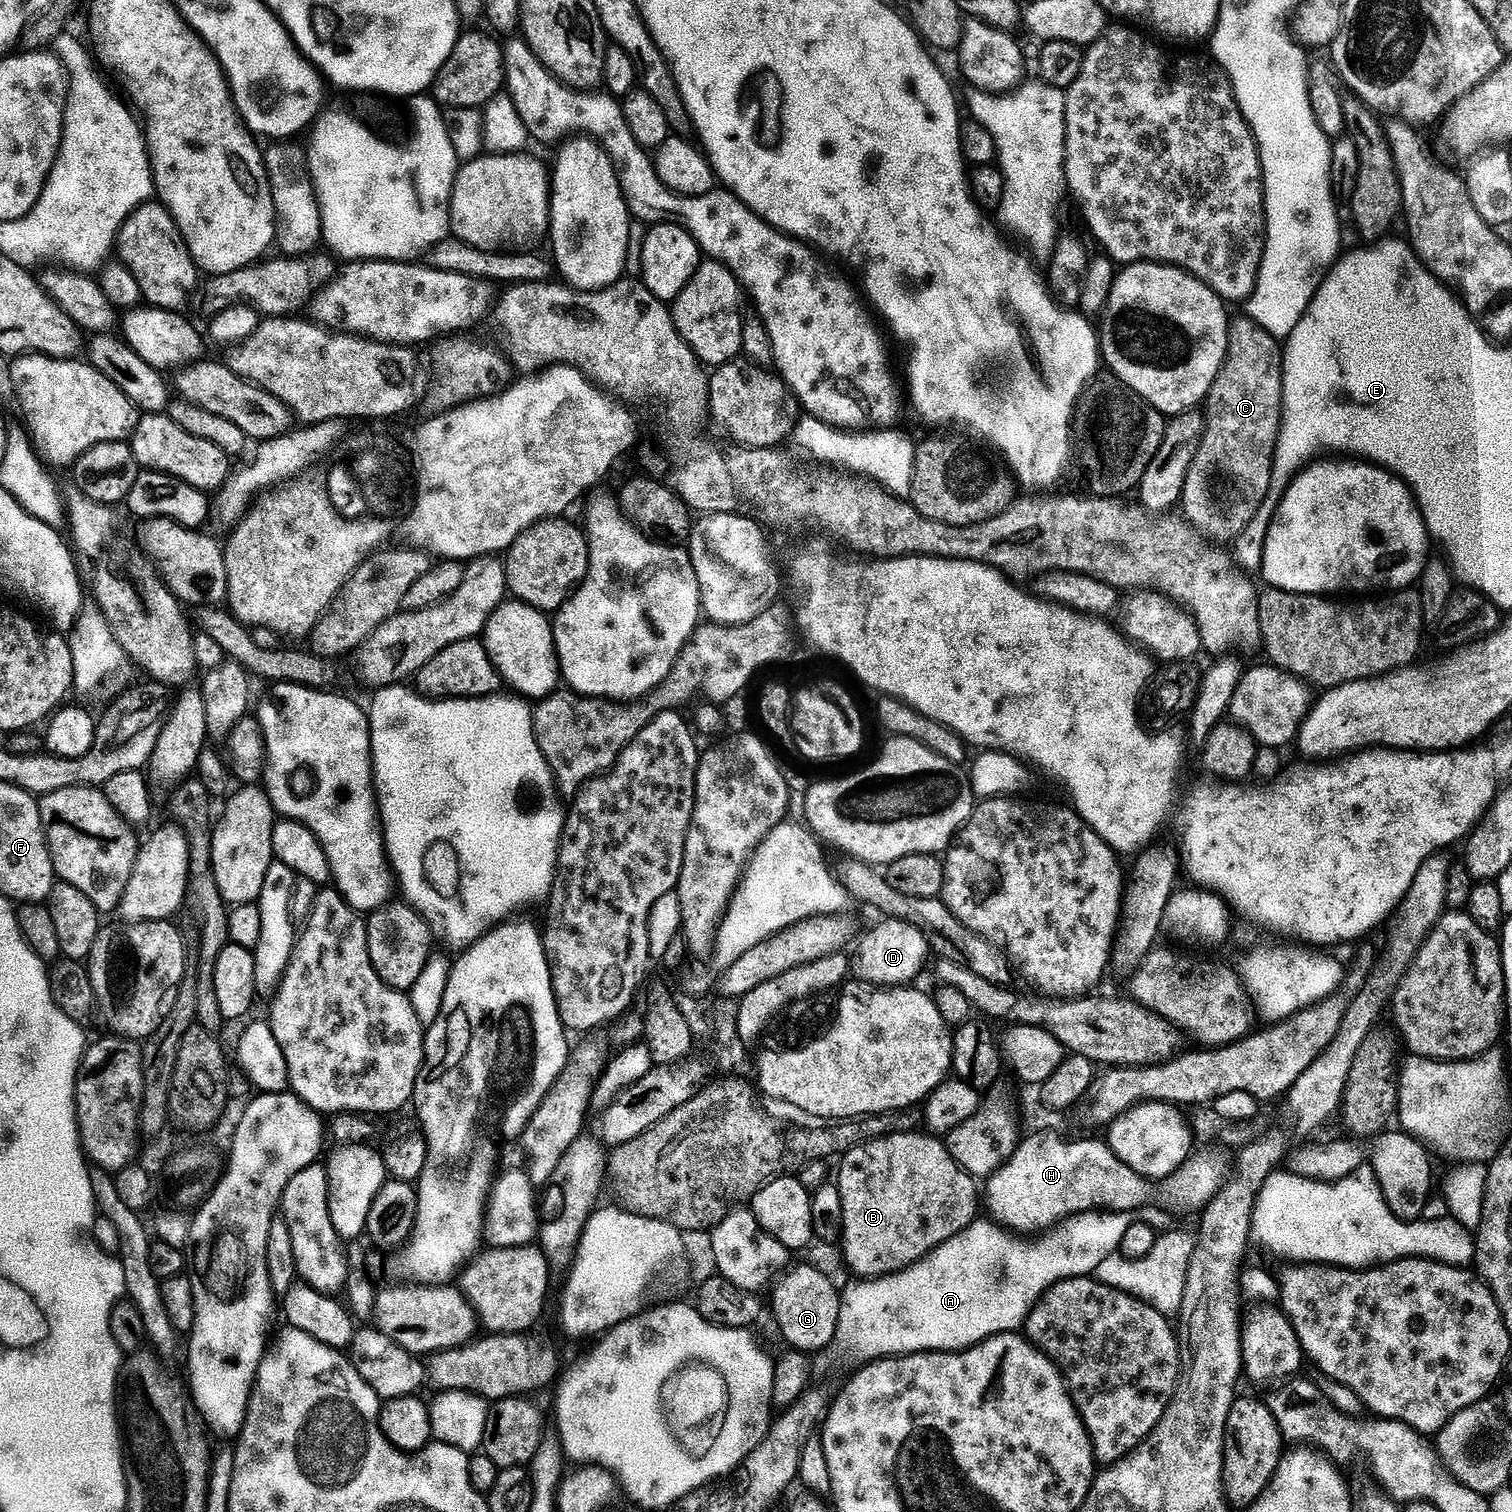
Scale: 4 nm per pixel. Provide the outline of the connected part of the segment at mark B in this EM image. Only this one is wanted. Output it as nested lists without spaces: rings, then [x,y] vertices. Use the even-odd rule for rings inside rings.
[[[921,1132],[884,1134],[843,1153],[838,1179],[843,1216],[842,1253],[847,1270],[853,1277],[893,1276],[930,1255],[977,1219],[977,1181],[962,1170],[958,1162],[954,1162],[943,1139]]]

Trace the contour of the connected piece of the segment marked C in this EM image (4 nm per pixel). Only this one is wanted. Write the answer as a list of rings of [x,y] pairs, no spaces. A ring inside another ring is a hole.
[[[1241,318],[1233,319],[1228,325],[1228,349],[1222,370],[1214,382],[1214,386],[1208,391],[1208,398],[1203,405],[1204,420],[1202,419],[1202,431],[1194,444],[1196,453],[1192,456],[1192,461],[1187,461],[1185,470],[1185,485],[1182,486],[1180,508],[1184,510],[1187,518],[1192,522],[1192,528],[1204,540],[1213,540],[1213,545],[1224,546],[1231,540],[1236,540],[1252,523],[1256,520],[1256,515],[1264,508],[1264,503],[1269,503],[1268,491],[1272,481],[1272,459],[1276,453],[1276,443],[1280,437],[1280,417],[1284,415],[1284,354],[1282,344],[1275,336],[1271,336],[1262,326],[1258,326],[1254,321]]]

